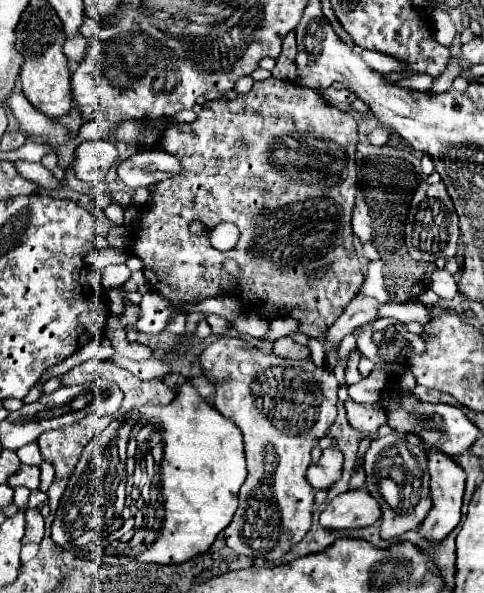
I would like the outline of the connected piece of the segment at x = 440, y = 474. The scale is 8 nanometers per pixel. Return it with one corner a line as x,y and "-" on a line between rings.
424,443
424,449
428,453
428,469
430,469
430,477
432,477
432,481
430,481
430,495
432,495
434,505
432,505
428,517
422,521
420,533
428,541
440,541
460,523
460,507
462,507
462,493
464,493
466,473
450,455
438,451
436,447
430,447
428,443

